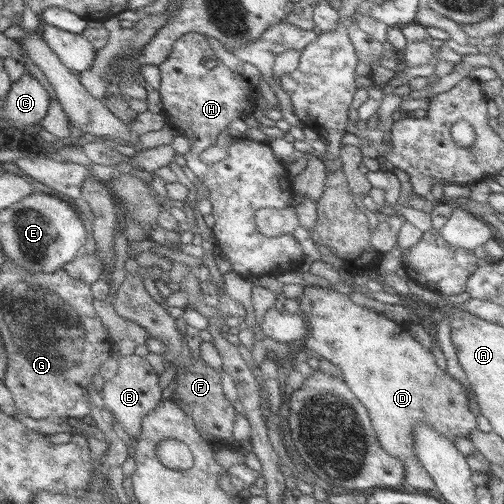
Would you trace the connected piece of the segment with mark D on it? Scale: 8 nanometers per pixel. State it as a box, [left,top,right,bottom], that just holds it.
[298,286,476,492]

